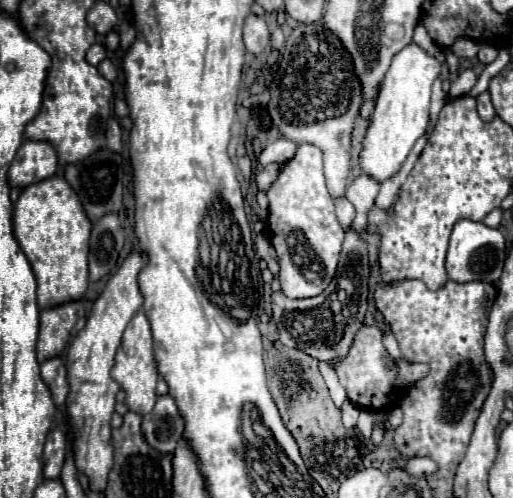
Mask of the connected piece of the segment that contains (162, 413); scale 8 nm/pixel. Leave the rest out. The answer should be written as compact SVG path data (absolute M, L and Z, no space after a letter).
M170 395L160 397L154 409L142 419L142 433L146 443L160 453L174 453L182 431L184 421Z

